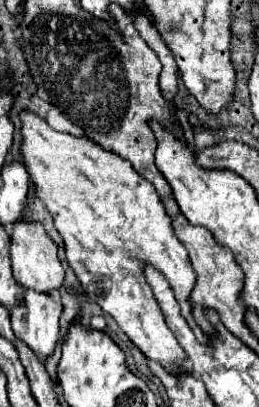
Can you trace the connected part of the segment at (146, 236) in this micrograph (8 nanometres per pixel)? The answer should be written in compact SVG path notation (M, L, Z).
M20 111L18 117L22 123L22 145L20 145L22 163L34 183L36 197L46 205L48 213L54 219L58 233L64 239L68 263L74 269L78 281L82 283L84 293L88 295L90 301L98 303L102 307L102 311L110 313L116 319L120 329L130 337L130 341L148 359L160 361L168 371L176 373L180 367L184 367L186 353L178 345L172 331L166 327L164 315L152 295L150 285L144 279L144 273L142 273L144 261L152 263L158 271L164 273L164 277L170 281L170 285L176 293L176 299L182 305L184 315L188 317L190 327L194 327L200 341L206 341L206 337L204 337L202 329L194 323L192 313L190 313L188 295L194 287L196 277L194 277L194 271L192 271L192 265L188 259L188 251L176 237L176 233L172 229L172 219L166 215L164 205L162 205L154 185L148 183L144 177L136 175L132 165L126 159L102 149L98 143L90 141L88 137L74 137L70 133L58 133L42 117L38 117L32 111Z

